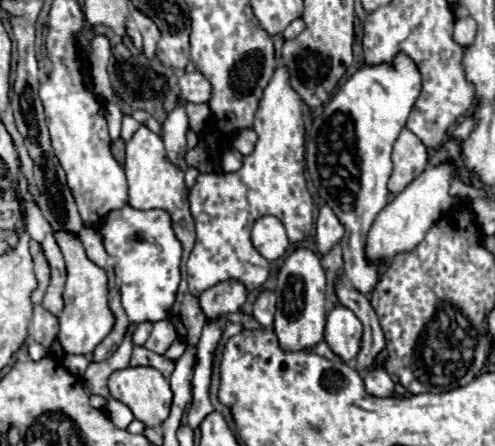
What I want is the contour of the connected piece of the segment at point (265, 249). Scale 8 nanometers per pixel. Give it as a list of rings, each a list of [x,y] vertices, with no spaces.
[[[274,215],[260,217],[252,227],[252,243],[268,261],[282,257],[288,249],[288,237],[282,221]]]

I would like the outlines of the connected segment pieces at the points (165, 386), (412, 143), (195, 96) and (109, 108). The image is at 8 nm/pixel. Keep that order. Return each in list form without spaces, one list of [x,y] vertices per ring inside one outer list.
[[[126,367],[126,369],[114,371],[108,379],[108,389],[110,389],[110,395],[120,403],[124,403],[126,407],[130,407],[134,417],[142,421],[146,427],[156,427],[164,423],[164,419],[168,417],[168,411],[172,405],[170,383],[154,367]]]
[[[402,129],[394,143],[392,163],[394,163],[394,171],[388,181],[388,191],[398,195],[400,191],[404,191],[408,183],[412,183],[426,169],[428,153],[424,143],[420,143],[420,139],[412,135],[412,131]]]
[[[196,71],[196,73],[184,73],[180,77],[180,89],[182,97],[192,103],[206,103],[212,95],[210,83]]]
[[[110,103],[106,105],[106,121],[108,121],[108,131],[110,131],[110,137],[112,139],[118,139],[120,137],[120,129],[122,129],[122,111],[118,105]]]

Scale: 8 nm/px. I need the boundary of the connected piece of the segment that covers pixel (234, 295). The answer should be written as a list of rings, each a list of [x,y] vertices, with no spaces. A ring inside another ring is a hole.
[[[236,279],[220,281],[200,295],[200,307],[210,319],[238,311],[244,305],[244,301],[246,301],[246,289]]]

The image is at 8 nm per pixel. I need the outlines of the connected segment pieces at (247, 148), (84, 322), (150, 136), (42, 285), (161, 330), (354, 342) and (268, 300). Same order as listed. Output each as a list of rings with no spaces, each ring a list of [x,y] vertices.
[[[244,129],[244,131],[240,131],[240,133],[234,135],[232,147],[234,147],[236,151],[240,151],[242,155],[250,155],[250,153],[254,151],[256,139],[258,139],[258,135],[254,133],[254,129]]]
[[[62,229],[62,231],[56,231],[54,237],[62,249],[62,255],[66,261],[66,271],[68,271],[66,289],[64,289],[64,309],[58,317],[58,323],[60,323],[58,341],[66,353],[90,355],[94,351],[94,347],[112,331],[112,325],[114,325],[114,315],[108,309],[106,273],[104,273],[104,269],[100,269],[96,263],[92,263],[86,257],[84,245],[76,233]]]
[[[140,127],[132,139],[126,143],[126,163],[124,163],[124,171],[128,177],[128,187],[130,187],[130,205],[136,209],[164,209],[170,213],[172,217],[172,229],[176,231],[176,239],[182,243],[184,247],[184,255],[182,255],[182,263],[186,263],[192,247],[194,247],[194,239],[196,239],[196,231],[194,231],[194,219],[190,215],[188,209],[188,191],[184,185],[184,169],[176,167],[164,151],[164,143],[160,139],[160,135],[152,133],[146,127]]]
[[[30,241],[30,253],[32,253],[32,259],[34,259],[34,273],[36,273],[36,279],[38,279],[38,287],[32,293],[32,303],[40,303],[42,297],[44,297],[44,291],[50,283],[50,265],[48,265],[44,253],[42,253],[40,243]]]
[[[162,319],[160,323],[154,323],[154,329],[146,341],[146,349],[154,351],[154,353],[160,353],[164,355],[166,349],[172,345],[172,341],[178,337],[174,325],[168,321],[168,319]]]
[[[336,305],[326,313],[324,339],[330,345],[330,349],[344,361],[350,361],[358,355],[360,335],[362,335],[362,323],[348,307]]]
[[[260,291],[260,295],[254,301],[254,307],[252,307],[252,315],[260,325],[264,325],[264,327],[272,325],[274,311],[276,311],[274,303],[276,303],[274,291]]]

